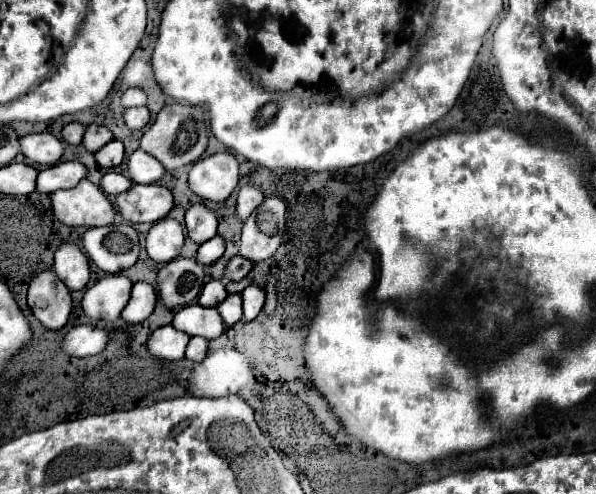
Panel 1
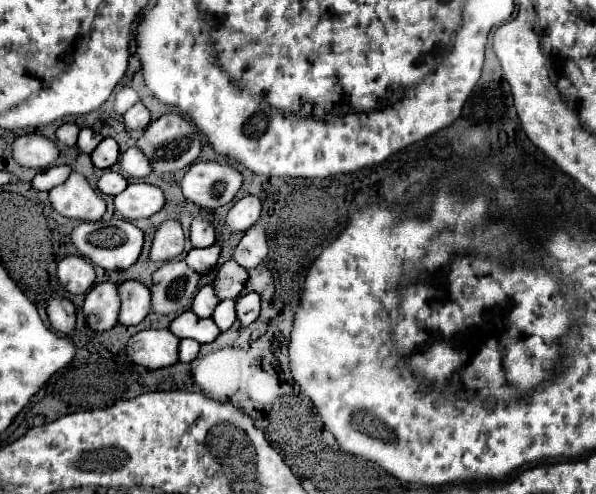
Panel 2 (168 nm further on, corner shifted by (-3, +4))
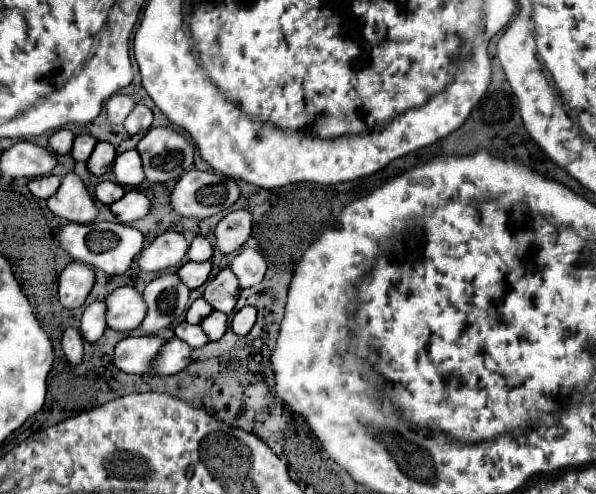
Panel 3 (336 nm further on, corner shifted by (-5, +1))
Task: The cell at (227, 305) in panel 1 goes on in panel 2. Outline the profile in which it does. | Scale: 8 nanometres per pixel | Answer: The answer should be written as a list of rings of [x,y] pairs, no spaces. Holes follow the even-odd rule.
[[[232,299],[220,301],[212,313],[212,319],[220,331],[228,331],[232,327],[232,323],[236,321],[236,301],[232,301]]]

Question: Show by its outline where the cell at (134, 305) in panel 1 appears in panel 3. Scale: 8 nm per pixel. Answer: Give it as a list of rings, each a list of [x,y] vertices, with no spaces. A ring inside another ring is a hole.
[[[122,286],[106,296],[106,324],[112,330],[134,330],[146,316],[146,304],[138,290]]]

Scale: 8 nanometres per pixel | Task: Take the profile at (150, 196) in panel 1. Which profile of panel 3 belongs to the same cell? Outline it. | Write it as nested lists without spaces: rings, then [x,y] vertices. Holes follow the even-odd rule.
[[[128,190],[118,202],[114,202],[110,206],[110,210],[122,224],[130,224],[130,222],[140,220],[148,214],[150,200],[138,190]]]

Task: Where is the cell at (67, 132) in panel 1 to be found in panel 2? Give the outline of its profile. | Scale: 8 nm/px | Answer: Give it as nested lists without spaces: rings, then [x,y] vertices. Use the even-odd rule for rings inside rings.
[[[64,123],[64,125],[56,131],[56,137],[58,137],[64,145],[76,145],[78,133],[80,133],[80,127],[78,127],[76,123]]]

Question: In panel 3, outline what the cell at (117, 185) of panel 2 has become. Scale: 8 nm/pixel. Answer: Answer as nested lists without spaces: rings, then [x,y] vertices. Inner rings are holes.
[[[100,182],[96,186],[96,198],[102,202],[102,204],[112,204],[116,200],[120,200],[124,196],[124,188],[116,182]]]

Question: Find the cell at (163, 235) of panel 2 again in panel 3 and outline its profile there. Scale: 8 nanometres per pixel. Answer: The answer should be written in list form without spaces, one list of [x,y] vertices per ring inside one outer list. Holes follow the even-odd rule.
[[[164,232],[138,256],[138,268],[142,272],[164,272],[178,268],[186,258],[188,242],[180,232]]]

